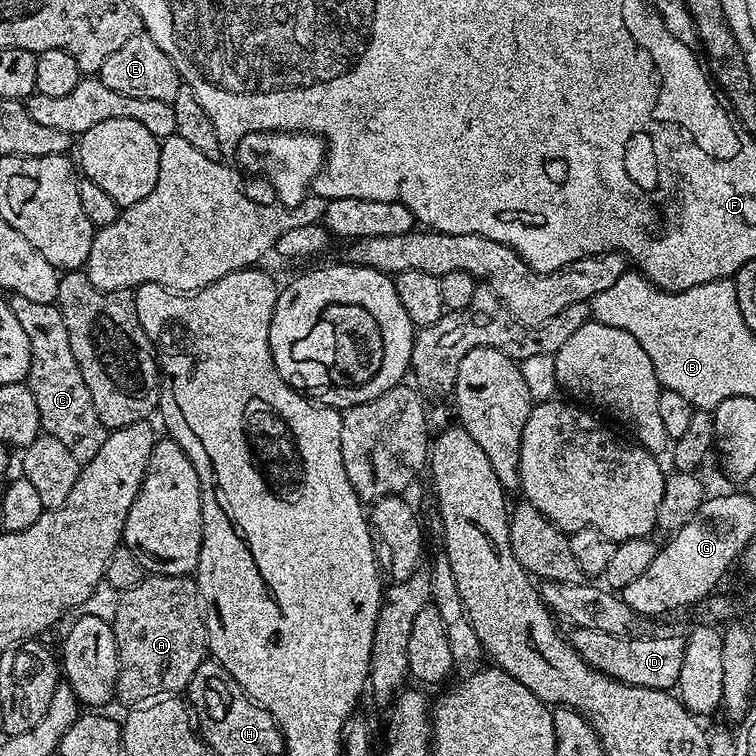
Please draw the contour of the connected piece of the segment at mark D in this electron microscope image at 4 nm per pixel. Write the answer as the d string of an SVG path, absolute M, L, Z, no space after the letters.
M572 628L570 639L572 645L582 654L582 658L590 667L605 672L610 678L621 680L623 684L646 686L672 690L680 683L682 658L686 640L681 636L644 636L632 634L615 636L602 634L602 630L586 630Z

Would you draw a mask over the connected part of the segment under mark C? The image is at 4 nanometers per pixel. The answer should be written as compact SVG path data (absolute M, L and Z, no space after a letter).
M9 295L7 301L30 342L26 383L38 404L41 429L47 435L58 438L58 442L70 450L70 455L81 466L89 464L98 450L102 450L106 429L98 418L98 410L94 410L90 386L86 386L86 378L82 378L82 370L78 370L78 358L74 358L74 350L70 350L70 334L66 334L66 322L62 322L59 308L55 304L34 302L21 296Z

